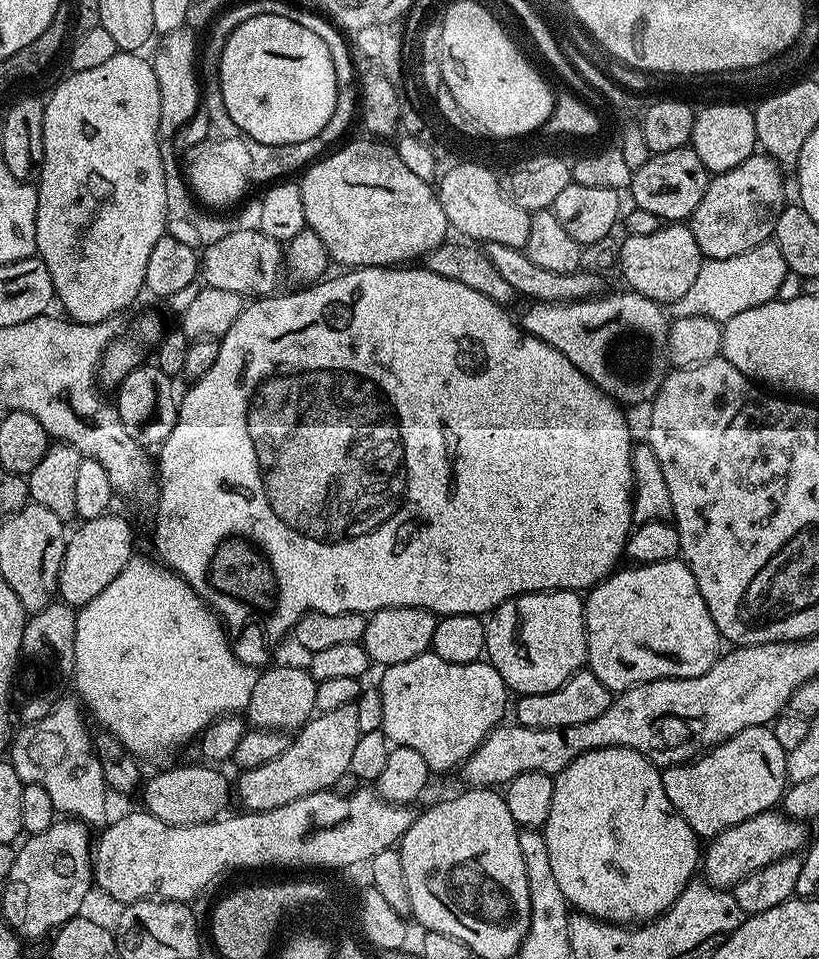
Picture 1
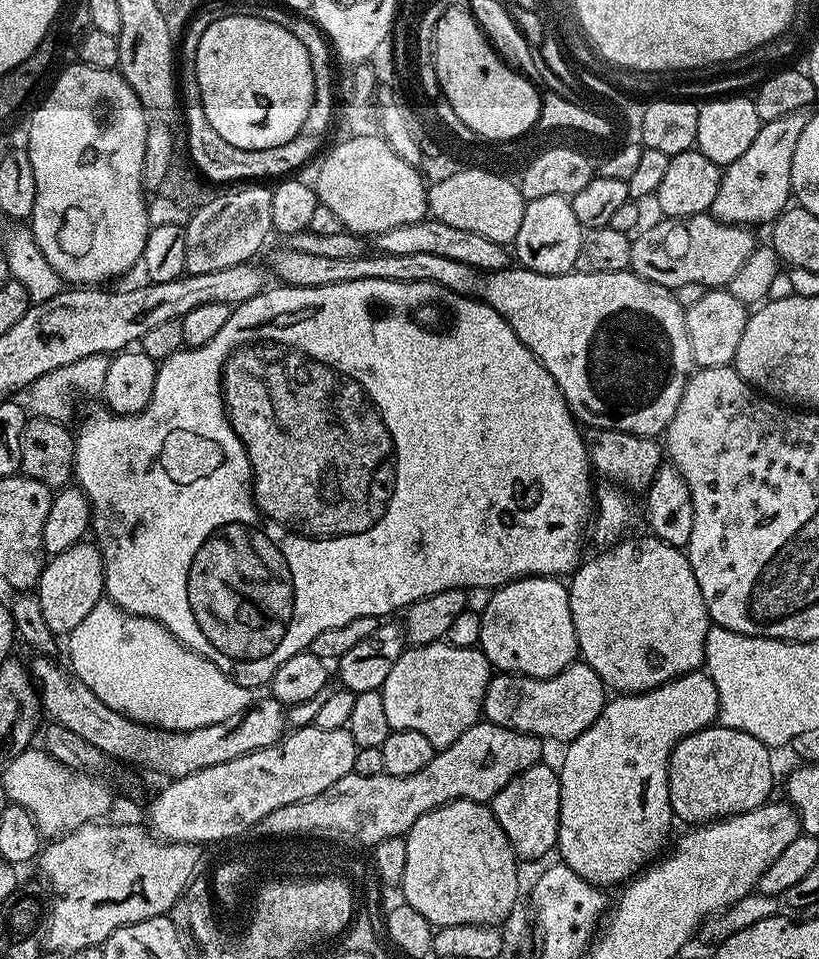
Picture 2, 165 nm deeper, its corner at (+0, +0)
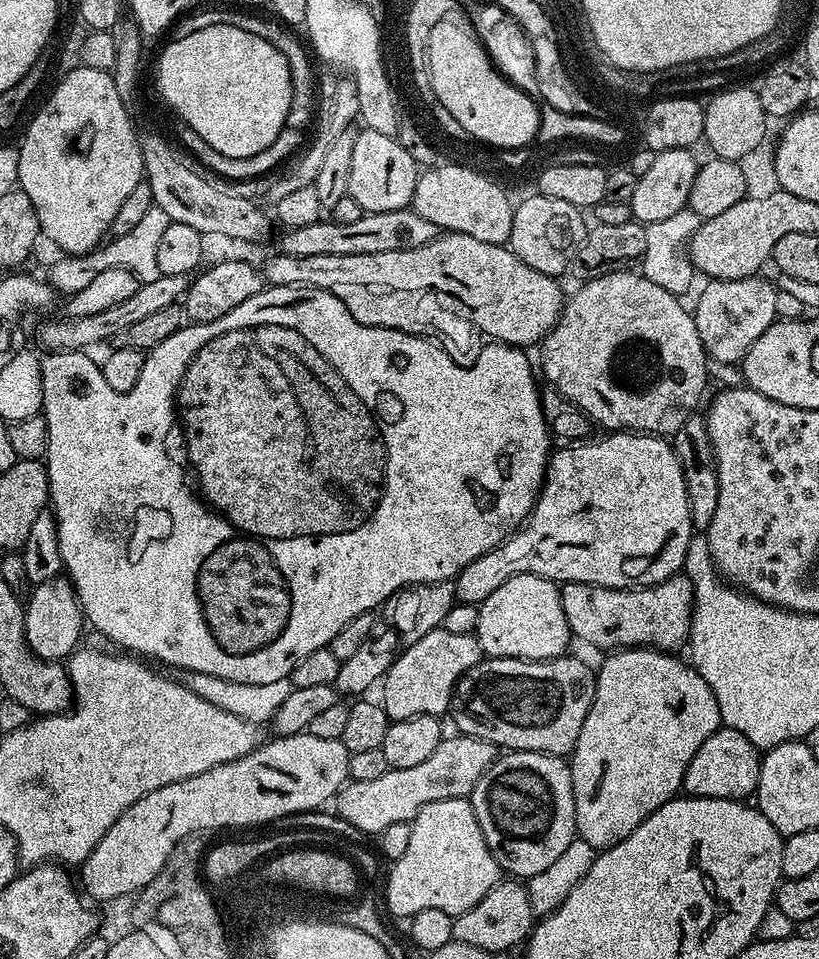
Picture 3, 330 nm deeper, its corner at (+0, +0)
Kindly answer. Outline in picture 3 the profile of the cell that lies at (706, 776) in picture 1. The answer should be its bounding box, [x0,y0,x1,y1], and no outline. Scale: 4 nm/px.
[683,727,761,801]

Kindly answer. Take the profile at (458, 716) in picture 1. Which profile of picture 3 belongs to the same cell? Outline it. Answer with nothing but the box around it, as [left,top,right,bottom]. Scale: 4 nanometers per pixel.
[382,626,482,721]

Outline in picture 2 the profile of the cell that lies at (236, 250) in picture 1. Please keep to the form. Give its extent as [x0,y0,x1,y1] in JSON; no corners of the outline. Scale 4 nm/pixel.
[272,246,694,438]

